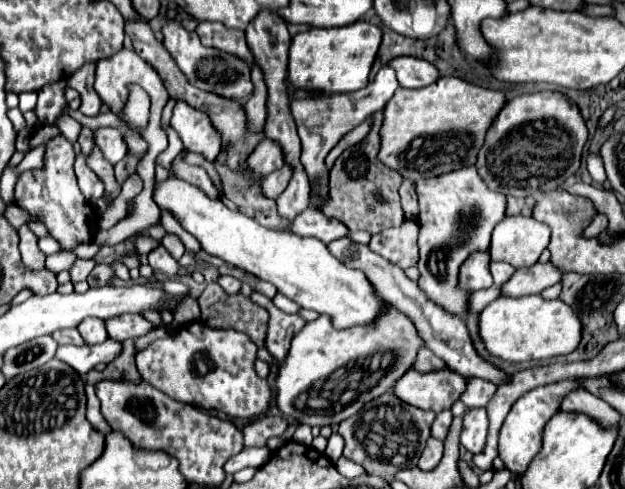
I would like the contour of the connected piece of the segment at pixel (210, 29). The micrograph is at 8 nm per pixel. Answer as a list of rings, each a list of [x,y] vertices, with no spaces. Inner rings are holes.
[[[201,22],[197,26],[197,34],[201,36],[201,42],[209,48],[217,48],[221,52],[233,54],[239,60],[247,62],[249,66],[255,64],[255,58],[247,46],[245,40],[245,32],[243,30],[235,30],[235,28],[227,28],[219,22]]]

